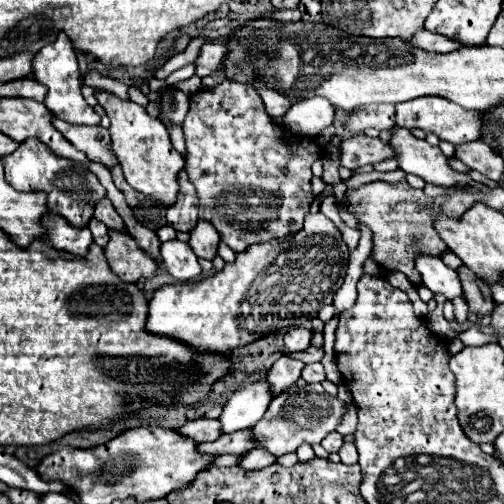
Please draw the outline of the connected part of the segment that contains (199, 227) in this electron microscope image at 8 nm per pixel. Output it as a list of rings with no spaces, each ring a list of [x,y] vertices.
[[[198,220],[196,226],[190,230],[190,246],[198,258],[212,260],[216,256],[218,242],[220,242],[220,234],[206,220]]]

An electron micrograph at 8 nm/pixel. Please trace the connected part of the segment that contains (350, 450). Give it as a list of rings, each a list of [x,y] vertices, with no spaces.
[[[344,443],[338,451],[341,462],[346,465],[356,464],[358,461],[358,453],[354,443]]]

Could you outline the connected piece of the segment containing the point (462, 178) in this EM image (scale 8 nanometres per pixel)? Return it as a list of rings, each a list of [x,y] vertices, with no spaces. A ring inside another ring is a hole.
[[[398,124],[390,128],[392,138],[390,144],[396,148],[396,162],[406,174],[416,174],[426,182],[452,186],[452,184],[467,184],[489,196],[491,189],[486,185],[470,180],[466,174],[456,172],[448,166],[446,156],[440,148],[430,146],[426,140],[418,140],[412,136],[408,128],[400,128]]]

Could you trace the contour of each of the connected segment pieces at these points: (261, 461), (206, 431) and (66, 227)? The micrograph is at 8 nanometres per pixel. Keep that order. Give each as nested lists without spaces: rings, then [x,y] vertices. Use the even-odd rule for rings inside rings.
[[[254,448],[246,454],[242,454],[242,458],[238,460],[238,466],[240,468],[246,468],[246,470],[258,470],[258,468],[264,468],[264,466],[270,466],[276,458],[272,458],[272,454],[268,456],[264,450],[260,448]]]
[[[196,418],[192,422],[186,422],[182,428],[178,428],[178,434],[184,438],[192,438],[196,444],[212,442],[220,436],[220,422],[208,418]]]
[[[46,212],[42,216],[42,228],[46,228],[46,236],[54,248],[66,250],[74,256],[86,256],[88,246],[92,244],[92,234],[88,226],[76,228],[68,224],[62,216]]]

